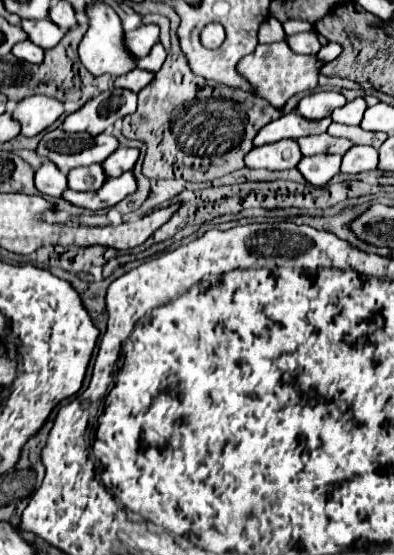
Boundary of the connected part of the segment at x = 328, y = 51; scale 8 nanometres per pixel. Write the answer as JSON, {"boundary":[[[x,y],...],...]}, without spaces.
{"boundary":[[[327,42],[325,46],[321,46],[321,50],[319,50],[319,58],[321,60],[325,60],[325,62],[331,62],[333,58],[337,58],[339,56],[339,52],[341,52],[341,46],[337,44],[337,42]]]}

